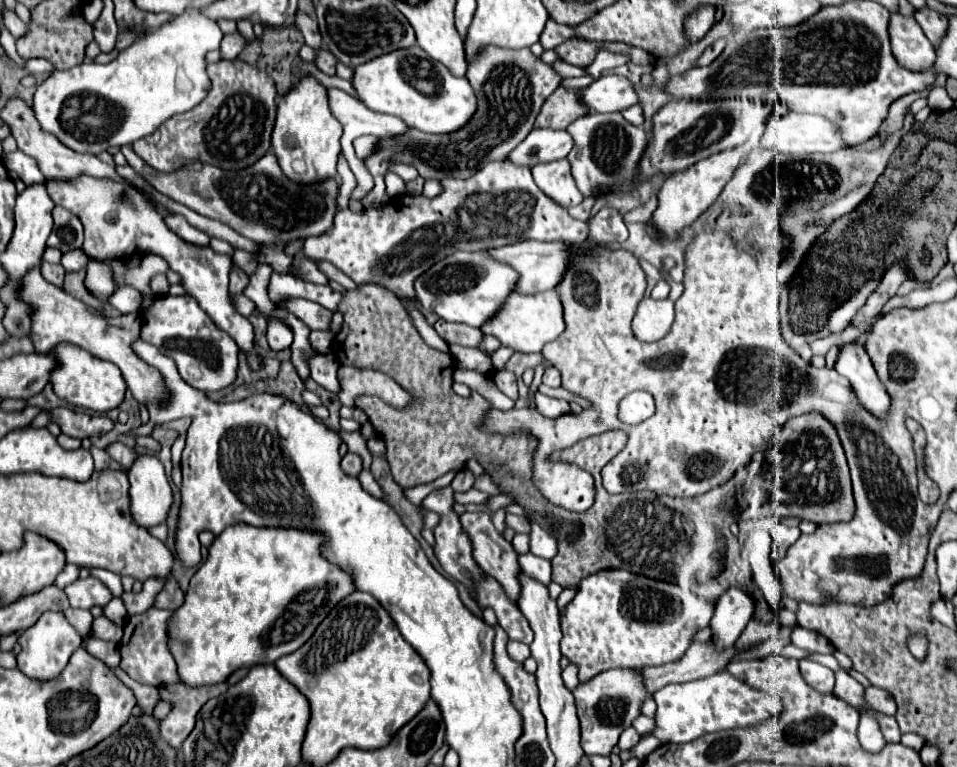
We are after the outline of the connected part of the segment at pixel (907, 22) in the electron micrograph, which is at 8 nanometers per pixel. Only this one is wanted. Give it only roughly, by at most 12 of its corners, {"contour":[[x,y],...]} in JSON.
{"contour":[[891,13],[899,65],[925,71],[935,49],[913,17]]}

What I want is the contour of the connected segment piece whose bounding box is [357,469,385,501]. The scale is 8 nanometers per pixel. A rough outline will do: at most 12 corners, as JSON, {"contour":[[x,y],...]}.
{"contour":[[361,469],[357,479],[369,495],[385,501],[385,493],[371,475]]}

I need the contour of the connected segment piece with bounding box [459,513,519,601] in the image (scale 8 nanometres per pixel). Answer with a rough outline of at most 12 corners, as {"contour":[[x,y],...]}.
{"contour":[[463,513],[473,559],[519,597],[519,563],[487,513]]}

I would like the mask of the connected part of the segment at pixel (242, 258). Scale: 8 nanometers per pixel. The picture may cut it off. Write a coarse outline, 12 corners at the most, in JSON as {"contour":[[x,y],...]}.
{"contour":[[235,249],[233,261],[247,275],[257,267],[255,257],[249,251]]}

